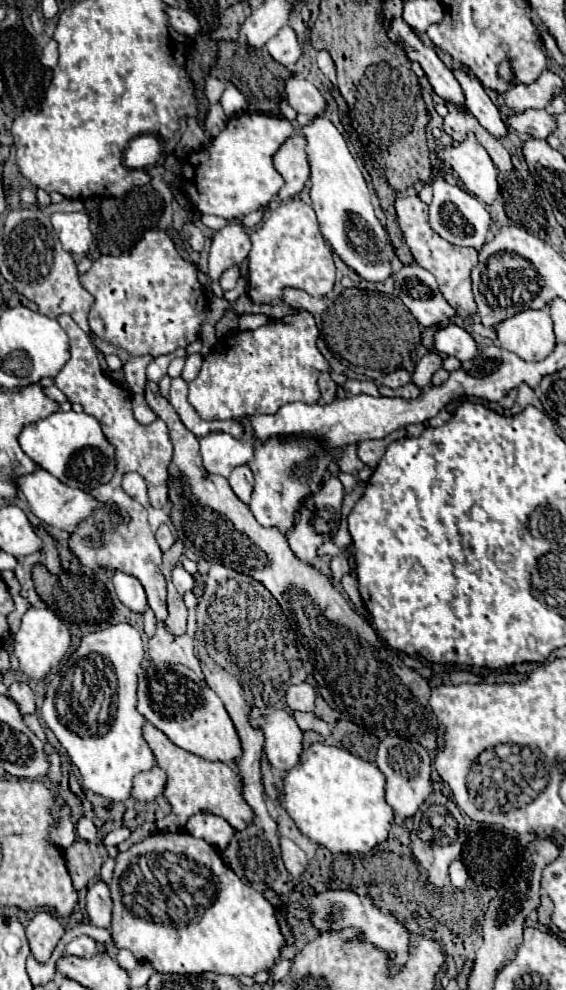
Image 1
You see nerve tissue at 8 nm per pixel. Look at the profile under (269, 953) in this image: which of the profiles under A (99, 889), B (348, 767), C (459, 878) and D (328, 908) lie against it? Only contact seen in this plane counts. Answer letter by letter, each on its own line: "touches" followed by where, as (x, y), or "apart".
A: touches (112, 905)
B: apart
C: apart
D: apart

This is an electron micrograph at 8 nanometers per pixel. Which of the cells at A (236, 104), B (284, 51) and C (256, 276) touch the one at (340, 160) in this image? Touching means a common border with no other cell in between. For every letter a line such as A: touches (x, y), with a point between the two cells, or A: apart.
A: apart
B: apart
C: touches (321, 234)

